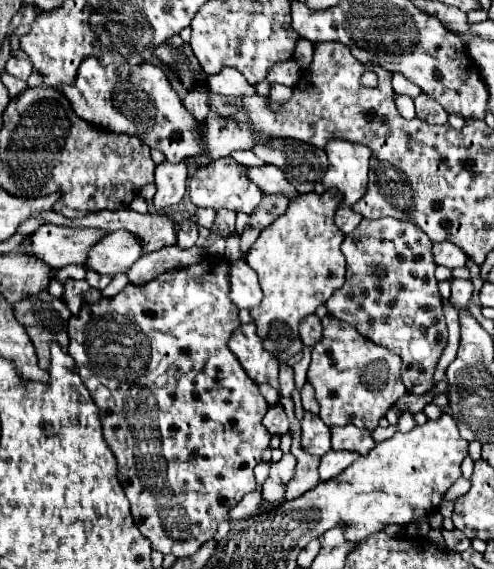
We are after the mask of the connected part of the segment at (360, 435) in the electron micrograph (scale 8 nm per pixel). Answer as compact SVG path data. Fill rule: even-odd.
M355 425L345 427L331 427L331 449L335 451L355 451L359 455L367 455L373 449L375 441L367 429L359 429Z

